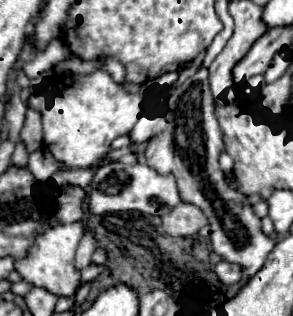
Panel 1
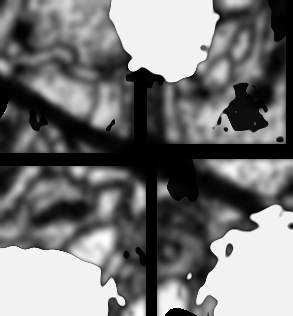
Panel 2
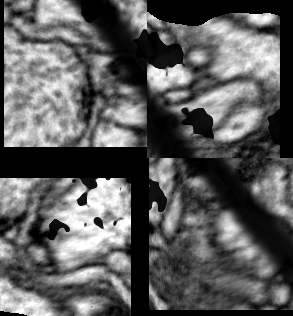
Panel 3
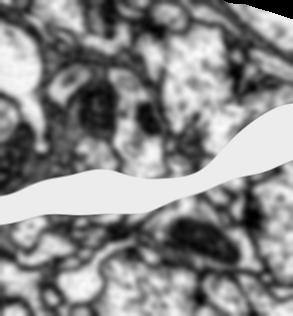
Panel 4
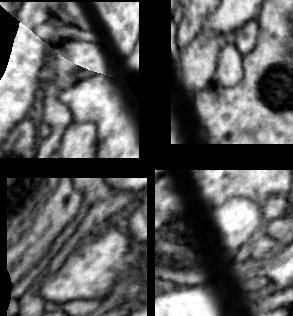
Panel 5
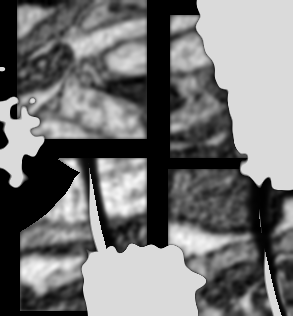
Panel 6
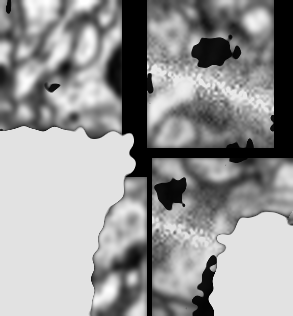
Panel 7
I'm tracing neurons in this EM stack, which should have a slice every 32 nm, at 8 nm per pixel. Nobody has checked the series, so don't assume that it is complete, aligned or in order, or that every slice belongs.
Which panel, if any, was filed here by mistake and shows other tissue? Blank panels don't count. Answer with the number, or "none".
6

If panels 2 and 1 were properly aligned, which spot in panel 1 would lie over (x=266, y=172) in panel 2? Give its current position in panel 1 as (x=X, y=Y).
(x=288, y=167)

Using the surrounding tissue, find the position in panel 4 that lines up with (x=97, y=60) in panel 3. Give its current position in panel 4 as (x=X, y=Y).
(x=249, y=263)

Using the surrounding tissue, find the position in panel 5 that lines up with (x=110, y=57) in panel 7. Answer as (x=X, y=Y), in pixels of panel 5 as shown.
(x=256, y=79)

